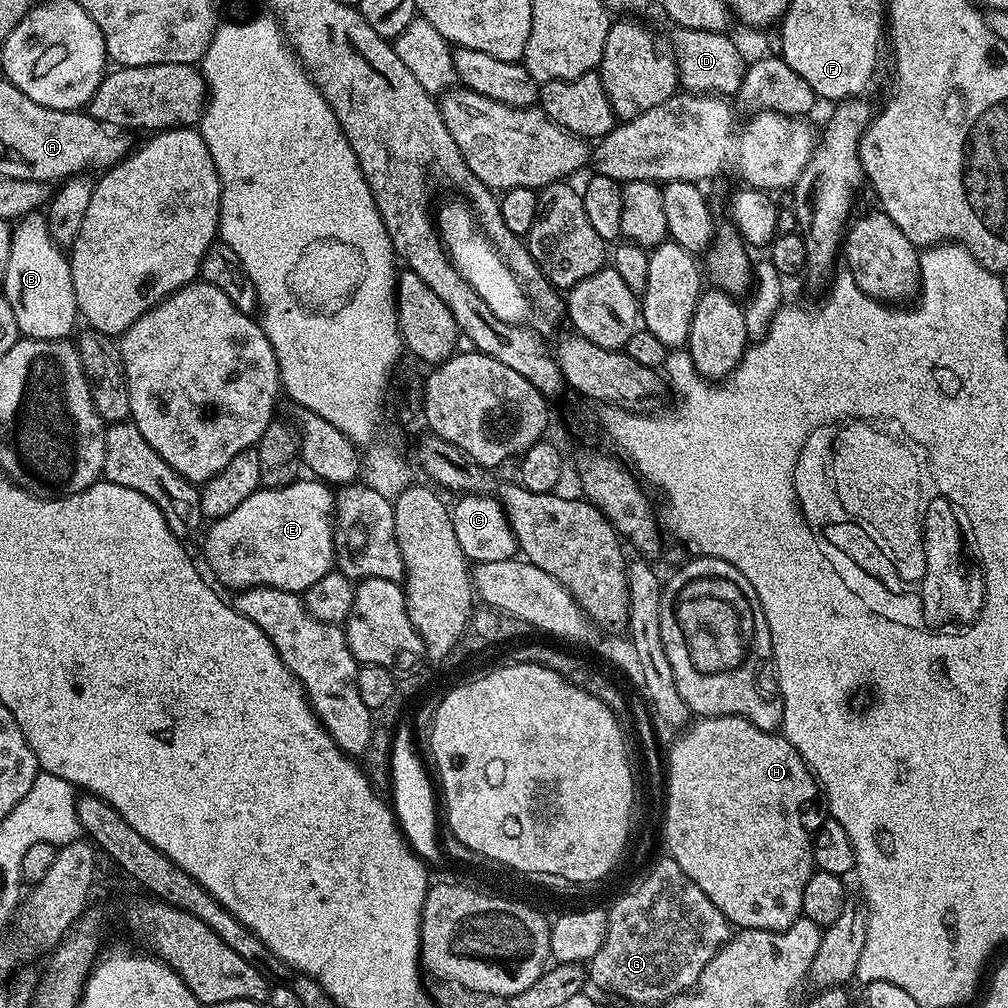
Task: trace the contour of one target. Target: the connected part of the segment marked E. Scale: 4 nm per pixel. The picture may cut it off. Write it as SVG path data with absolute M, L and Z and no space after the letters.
M297 478L293 484L287 484L281 488L257 488L254 494L250 494L250 498L246 498L246 502L241 502L234 510L230 510L230 514L226 514L222 518L211 521L207 525L204 536L204 556L208 559L208 568L231 590L239 590L241 588L277 588L278 590L286 590L302 594L310 586L314 586L314 582L318 582L318 578L322 578L327 572L333 571L334 561L336 559L336 537L334 535L334 492L325 481L319 478Z

